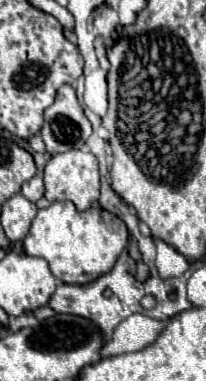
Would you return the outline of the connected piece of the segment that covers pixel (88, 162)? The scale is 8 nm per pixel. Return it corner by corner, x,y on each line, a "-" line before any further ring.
69,150
63,154
53,154
53,158
45,166
43,182
45,182
45,198
49,202
71,200
79,210
87,210
99,198
97,158
91,152
83,152
83,150

